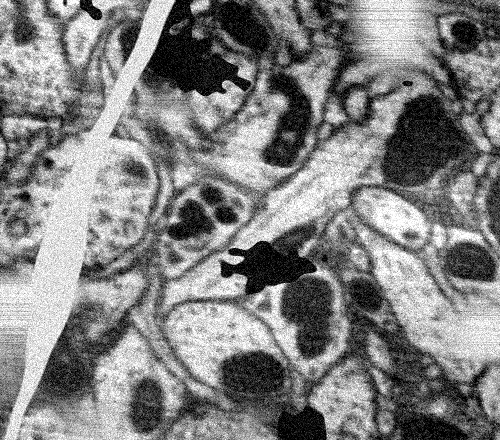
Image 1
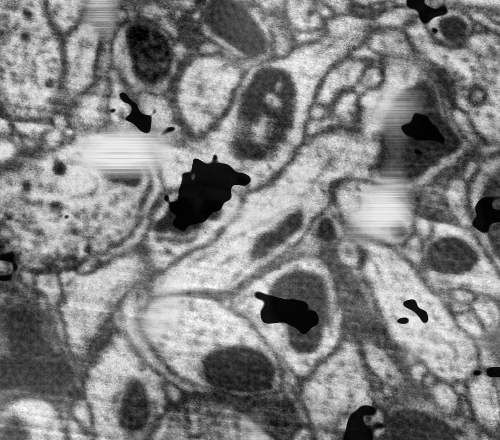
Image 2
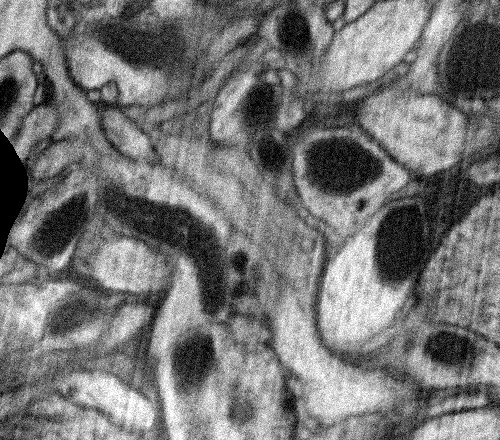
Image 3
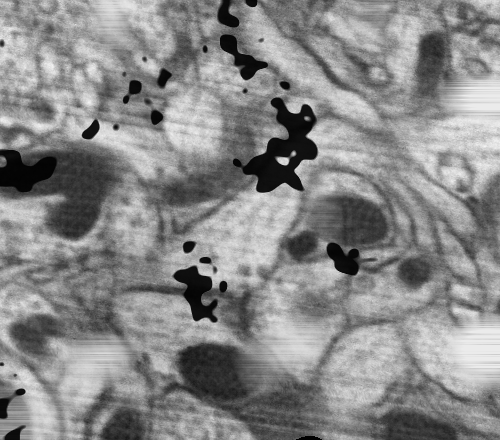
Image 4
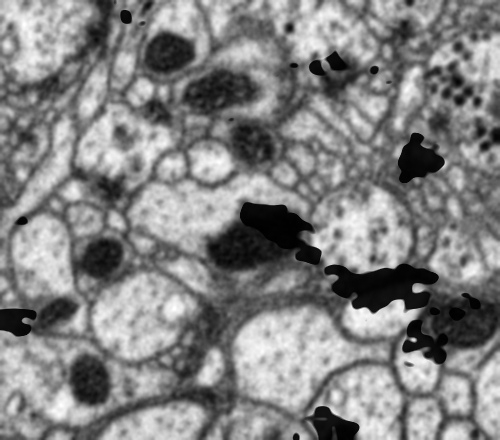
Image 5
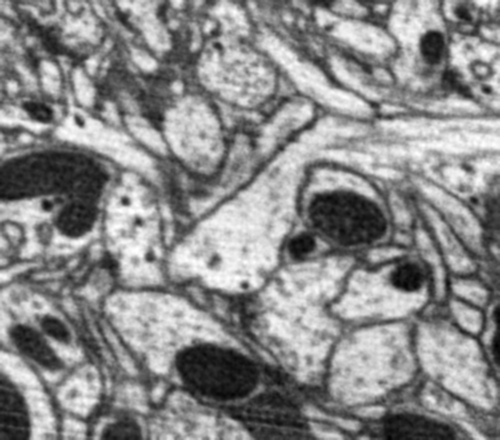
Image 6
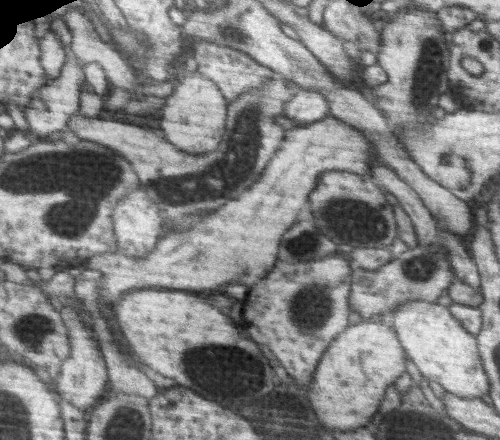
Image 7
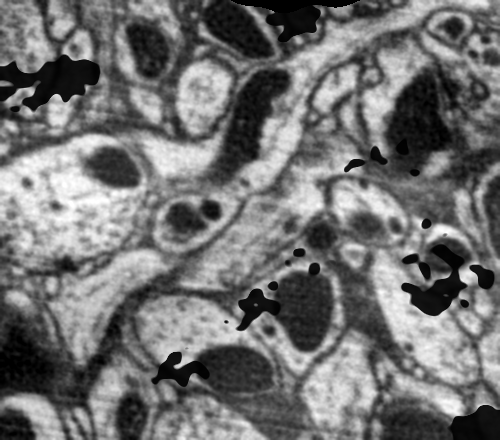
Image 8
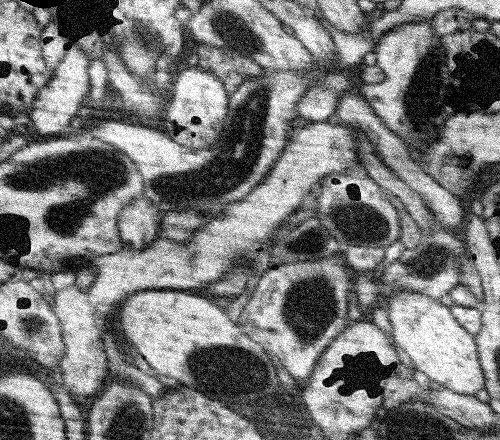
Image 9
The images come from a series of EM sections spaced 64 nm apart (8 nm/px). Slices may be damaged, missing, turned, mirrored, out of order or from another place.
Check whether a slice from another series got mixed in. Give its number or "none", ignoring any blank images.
5

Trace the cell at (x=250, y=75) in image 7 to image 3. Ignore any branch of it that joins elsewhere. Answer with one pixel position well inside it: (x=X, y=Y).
(x=98, y=231)

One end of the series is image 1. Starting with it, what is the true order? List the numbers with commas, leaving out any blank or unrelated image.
1, 2, 8, 3, 9, 7, 4, 6

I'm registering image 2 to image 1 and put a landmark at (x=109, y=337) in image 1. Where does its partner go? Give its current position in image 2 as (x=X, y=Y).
(x=95, y=332)

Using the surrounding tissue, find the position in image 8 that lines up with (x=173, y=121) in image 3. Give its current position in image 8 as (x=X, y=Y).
(x=346, y=140)

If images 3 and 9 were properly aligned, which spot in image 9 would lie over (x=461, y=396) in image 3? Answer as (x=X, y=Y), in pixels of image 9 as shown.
(x=82, y=437)

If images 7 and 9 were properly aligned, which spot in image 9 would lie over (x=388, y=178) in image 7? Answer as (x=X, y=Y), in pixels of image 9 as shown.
(x=388, y=178)

